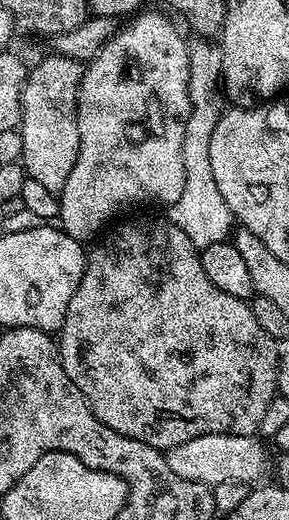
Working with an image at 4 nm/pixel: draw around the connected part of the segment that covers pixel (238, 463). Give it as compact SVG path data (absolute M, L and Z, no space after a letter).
M208 434L173 446L165 454L165 459L171 464L171 472L183 476L183 480L195 480L210 488L224 482L257 484L269 470L269 454L264 445L264 441L247 434Z

